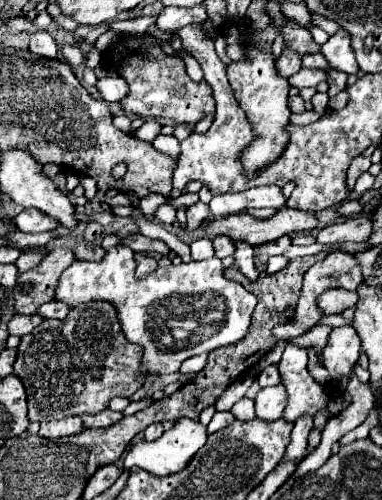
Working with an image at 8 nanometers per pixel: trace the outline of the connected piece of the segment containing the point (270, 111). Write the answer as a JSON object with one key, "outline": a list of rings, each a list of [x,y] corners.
{"outline":[[[249,46],[247,62],[231,62],[227,66],[227,78],[255,134],[253,142],[245,146],[245,150],[241,150],[243,174],[249,174],[251,178],[253,174],[257,174],[257,170],[263,170],[265,166],[271,166],[273,162],[277,162],[277,158],[283,154],[285,146],[289,144],[289,134],[287,134],[287,126],[291,126],[291,110],[287,104],[289,82],[277,74],[273,54],[259,52],[251,46]]]}

